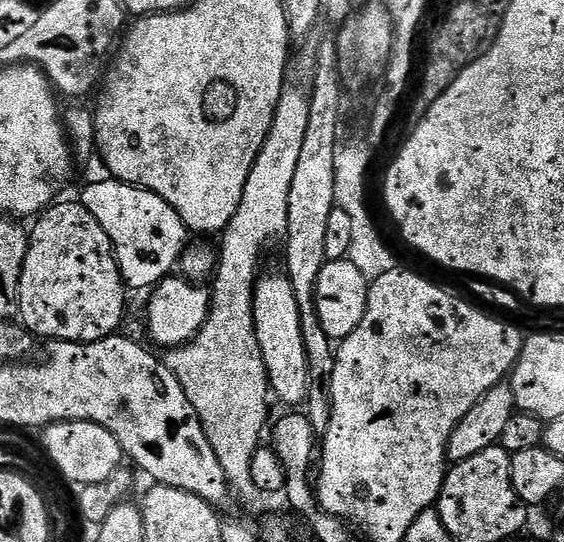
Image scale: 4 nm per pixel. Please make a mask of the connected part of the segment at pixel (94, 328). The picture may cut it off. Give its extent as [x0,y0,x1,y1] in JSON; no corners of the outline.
[18,201,128,343]

